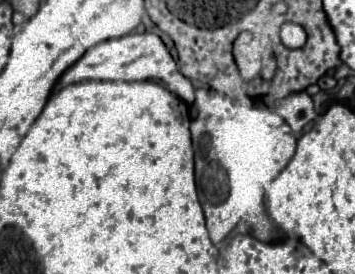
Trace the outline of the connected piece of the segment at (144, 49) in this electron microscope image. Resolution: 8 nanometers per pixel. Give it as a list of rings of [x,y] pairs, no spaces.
[[[131,33],[131,35],[125,35],[125,37],[109,39],[109,41],[103,41],[103,43],[95,45],[73,67],[69,67],[61,75],[55,91],[59,91],[61,87],[65,87],[69,83],[79,83],[79,81],[87,81],[87,79],[95,79],[95,81],[143,81],[143,79],[153,79],[153,81],[167,83],[169,89],[175,95],[179,95],[181,99],[185,99],[187,103],[193,103],[193,99],[195,99],[195,89],[193,89],[191,81],[177,71],[177,63],[173,61],[173,57],[167,51],[161,37],[155,35],[155,33]]]

